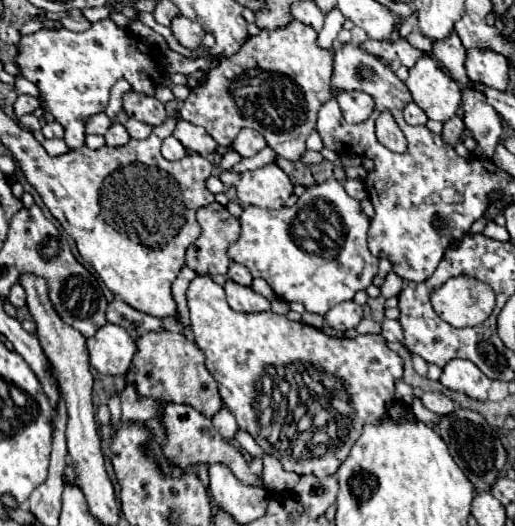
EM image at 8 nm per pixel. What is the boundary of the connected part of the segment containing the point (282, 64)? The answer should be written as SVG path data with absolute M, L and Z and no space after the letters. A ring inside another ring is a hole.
M293 21L287 29L263 29L257 37L249 37L237 55L221 59L217 67L207 71L207 79L191 89L187 103L181 107L181 119L193 125L203 127L219 145L229 147L237 137L237 131L243 127L259 131L267 145L287 161L299 161L305 153L305 139L315 129L317 111L329 99L337 99L341 113L347 123L361 123L369 119L373 111L373 99L363 91L331 91L331 75L333 75L333 51L317 45L317 31L303 25L301 21Z

